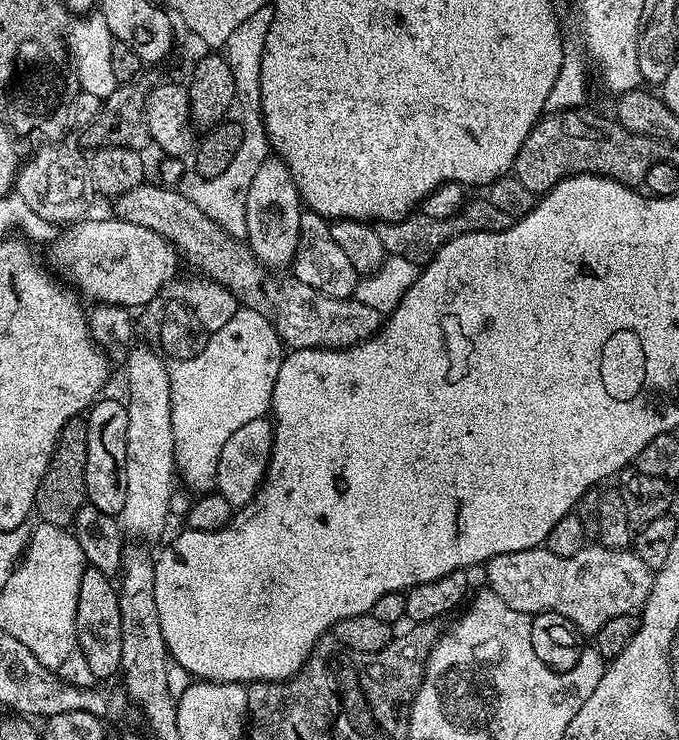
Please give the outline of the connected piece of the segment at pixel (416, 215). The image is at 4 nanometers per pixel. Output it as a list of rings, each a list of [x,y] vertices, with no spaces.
[[[482,198],[482,200],[469,199],[464,207],[450,218],[426,218],[426,214],[416,210],[401,220],[377,223],[375,230],[388,256],[406,258],[410,263],[423,266],[432,259],[433,254],[443,244],[450,242],[456,236],[467,232],[504,232],[513,222],[513,218],[505,211],[498,210],[494,202]]]

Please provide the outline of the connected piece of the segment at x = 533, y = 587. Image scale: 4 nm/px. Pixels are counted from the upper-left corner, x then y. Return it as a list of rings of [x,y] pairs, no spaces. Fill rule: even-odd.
[[[599,542],[589,543],[573,556],[559,556],[546,546],[498,554],[493,560],[488,561],[486,571],[488,571],[487,587],[495,596],[502,598],[506,606],[529,614],[557,612],[570,618],[570,622],[578,625],[585,634],[595,634],[598,630],[602,630],[602,626],[606,626],[610,618],[639,613],[652,592],[654,579],[653,569],[648,568],[646,562],[642,562],[642,558],[636,556],[635,551],[605,548]]]

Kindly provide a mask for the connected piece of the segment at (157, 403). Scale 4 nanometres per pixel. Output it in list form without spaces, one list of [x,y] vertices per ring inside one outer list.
[[[133,346],[128,350],[126,361],[126,506],[122,506],[118,523],[125,537],[135,538],[140,542],[156,540],[163,534],[164,527],[168,524],[168,511],[172,508],[172,476],[174,480],[176,472],[175,446],[170,422],[172,403],[168,364],[162,359],[161,353],[153,348]]]

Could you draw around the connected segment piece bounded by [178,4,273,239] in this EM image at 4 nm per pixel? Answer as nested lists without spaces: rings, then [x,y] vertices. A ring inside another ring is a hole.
[[[269,4],[262,7],[249,18],[238,24],[237,29],[230,34],[230,37],[224,44],[222,54],[227,58],[227,64],[230,66],[230,72],[234,77],[235,96],[238,112],[240,116],[238,122],[242,126],[242,143],[238,146],[237,153],[234,154],[233,161],[226,166],[223,174],[218,174],[217,178],[206,178],[195,172],[186,172],[178,181],[179,191],[194,202],[208,218],[214,220],[221,228],[236,239],[246,238],[246,199],[249,194],[250,185],[254,182],[254,176],[262,166],[262,162],[269,159],[271,153],[271,144],[268,140],[268,131],[265,130],[264,112],[261,109],[261,64],[262,54],[265,52],[266,35],[269,34],[270,26],[273,24],[273,8]]]

